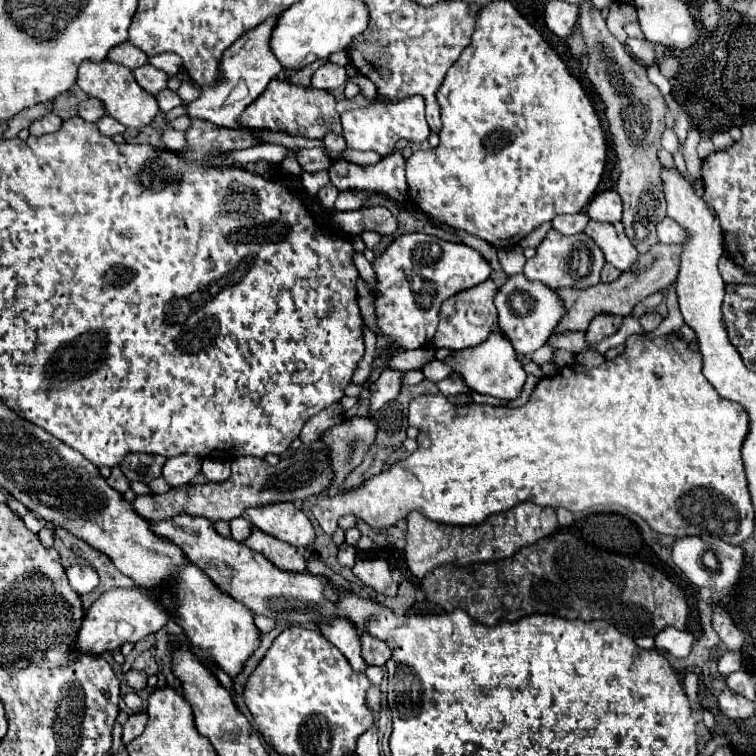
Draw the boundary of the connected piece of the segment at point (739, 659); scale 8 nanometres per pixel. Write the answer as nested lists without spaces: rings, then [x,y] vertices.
[[[727,651],[717,661],[720,674],[727,676],[744,666],[743,654],[739,651]]]

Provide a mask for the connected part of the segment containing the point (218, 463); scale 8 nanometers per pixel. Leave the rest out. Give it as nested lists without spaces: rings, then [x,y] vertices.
[[[205,458],[203,464],[201,464],[201,472],[211,482],[223,482],[231,474],[229,462],[227,460],[217,460],[217,458]]]

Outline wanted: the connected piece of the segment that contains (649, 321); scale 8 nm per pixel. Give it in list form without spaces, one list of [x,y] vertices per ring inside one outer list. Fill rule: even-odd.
[[[655,312],[643,314],[643,316],[639,318],[639,322],[641,322],[641,328],[643,328],[645,332],[651,332],[651,330],[655,330],[655,328],[661,324],[661,320],[663,320],[663,316],[661,316],[661,314],[655,314]]]

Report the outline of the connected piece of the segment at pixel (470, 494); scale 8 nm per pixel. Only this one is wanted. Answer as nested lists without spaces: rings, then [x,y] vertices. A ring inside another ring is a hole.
[[[631,336],[625,342],[625,350],[605,364],[597,368],[585,368],[579,364],[559,368],[553,376],[547,376],[539,380],[527,400],[521,408],[503,408],[503,406],[485,406],[485,404],[467,404],[467,406],[451,406],[447,396],[441,392],[437,394],[421,394],[409,402],[409,424],[419,428],[419,448],[417,452],[409,454],[409,458],[393,464],[387,472],[381,472],[377,476],[371,476],[361,488],[337,494],[337,496],[325,496],[321,504],[313,508],[319,526],[325,534],[333,534],[337,530],[337,520],[343,514],[355,514],[357,518],[363,518],[369,526],[375,528],[389,528],[395,526],[397,520],[405,518],[411,510],[421,512],[429,520],[441,522],[441,524],[481,524],[491,514],[507,512],[513,506],[529,500],[539,506],[551,506],[551,508],[567,508],[569,512],[581,512],[583,508],[591,508],[597,504],[621,504],[629,508],[631,512],[639,514],[657,534],[665,536],[717,536],[723,542],[729,544],[741,544],[753,534],[753,506],[751,496],[747,490],[747,478],[743,472],[741,462],[741,446],[745,442],[745,436],[749,434],[749,414],[743,406],[731,400],[723,400],[717,390],[707,382],[703,376],[703,362],[701,354],[689,350],[689,346],[679,336],[659,336],[653,340],[645,340],[641,336]]]

